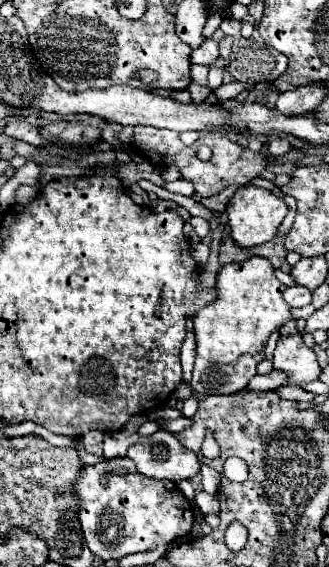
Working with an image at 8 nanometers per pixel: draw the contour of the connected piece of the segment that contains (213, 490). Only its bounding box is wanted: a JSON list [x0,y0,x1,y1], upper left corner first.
[200,463,221,495]

